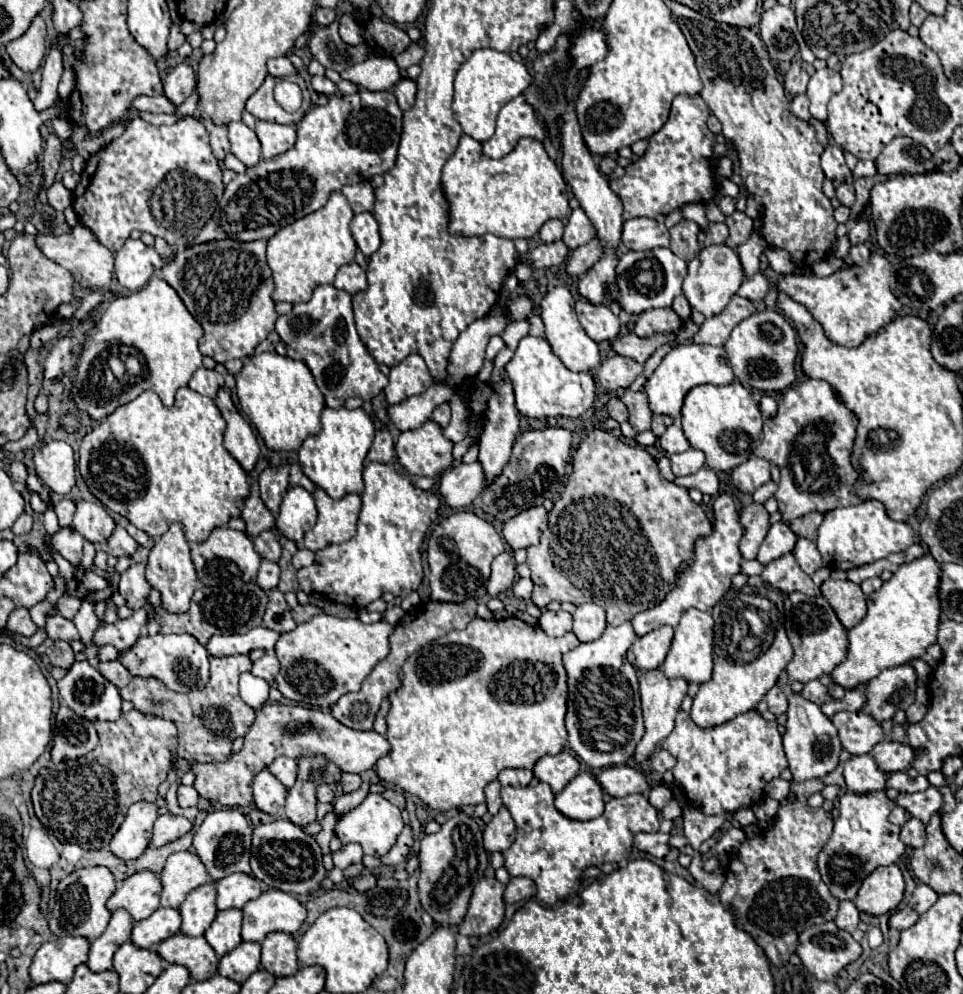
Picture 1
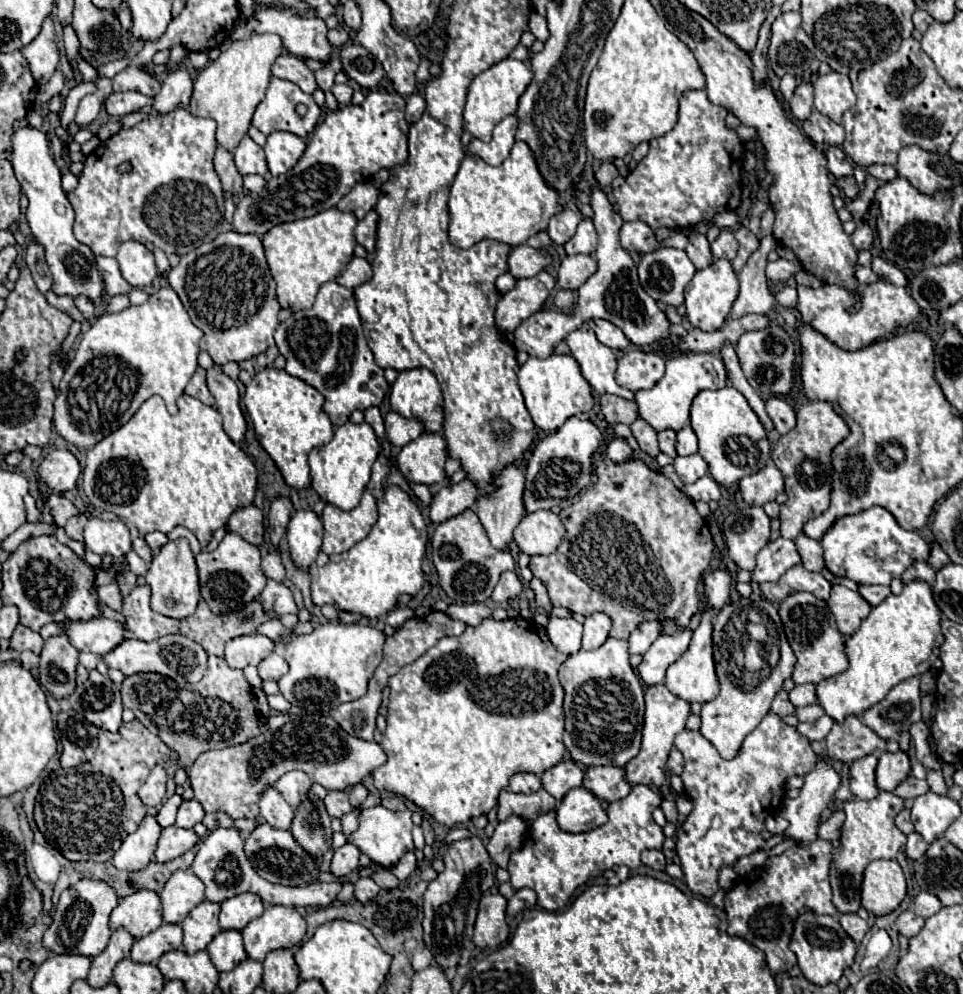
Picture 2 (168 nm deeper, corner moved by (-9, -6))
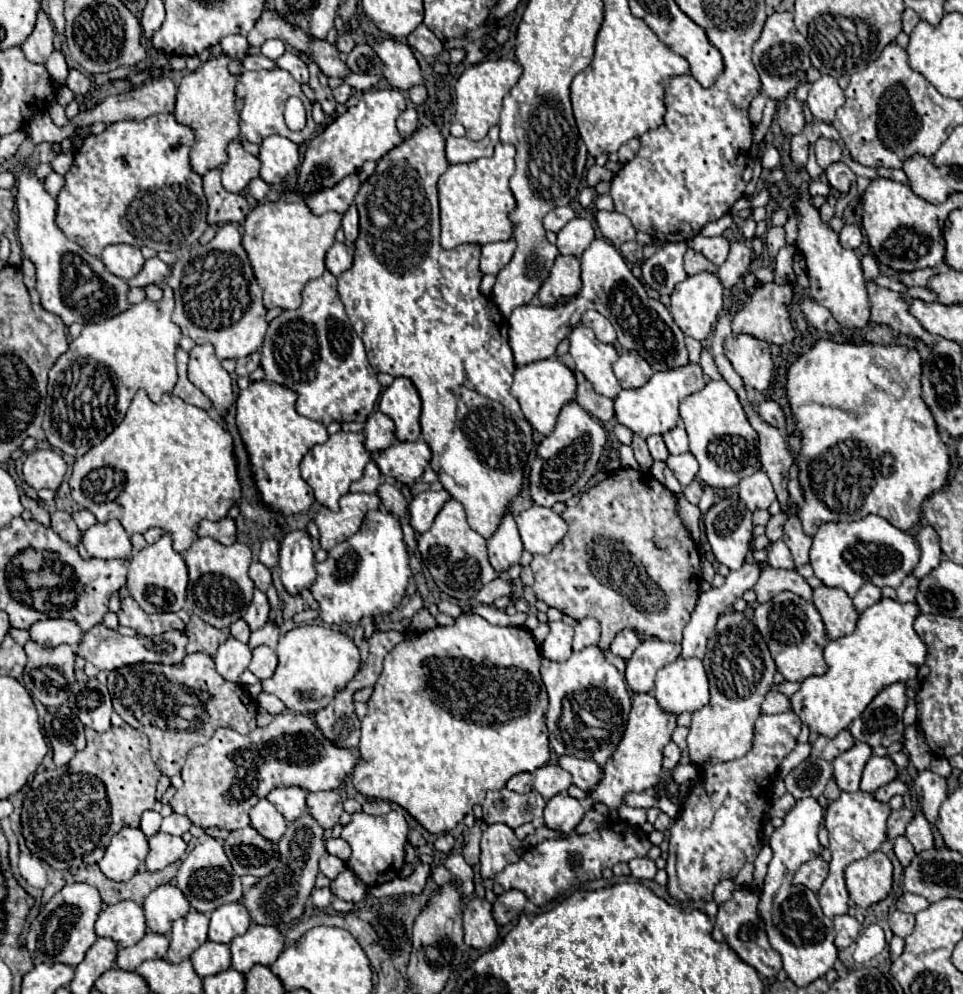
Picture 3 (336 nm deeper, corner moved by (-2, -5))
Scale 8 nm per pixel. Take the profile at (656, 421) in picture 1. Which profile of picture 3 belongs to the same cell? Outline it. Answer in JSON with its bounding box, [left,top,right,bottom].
[646,435,670,461]

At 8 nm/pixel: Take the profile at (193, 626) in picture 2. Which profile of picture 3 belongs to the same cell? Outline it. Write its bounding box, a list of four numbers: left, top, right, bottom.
[186,615,230,657]

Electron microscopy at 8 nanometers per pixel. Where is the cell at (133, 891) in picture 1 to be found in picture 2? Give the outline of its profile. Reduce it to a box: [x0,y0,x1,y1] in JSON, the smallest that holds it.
[109,890,161,938]

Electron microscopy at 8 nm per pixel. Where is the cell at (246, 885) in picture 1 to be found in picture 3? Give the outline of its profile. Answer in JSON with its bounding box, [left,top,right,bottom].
[208,903,250,943]

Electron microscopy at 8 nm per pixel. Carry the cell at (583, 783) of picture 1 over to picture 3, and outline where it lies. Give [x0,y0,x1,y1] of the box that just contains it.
[544,793,586,833]

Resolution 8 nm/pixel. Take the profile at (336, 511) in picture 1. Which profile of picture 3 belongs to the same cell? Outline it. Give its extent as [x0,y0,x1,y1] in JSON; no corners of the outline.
[314,493,380,551]

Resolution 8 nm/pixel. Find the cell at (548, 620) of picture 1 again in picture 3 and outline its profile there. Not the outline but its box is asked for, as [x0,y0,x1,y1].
[542,621,574,661]

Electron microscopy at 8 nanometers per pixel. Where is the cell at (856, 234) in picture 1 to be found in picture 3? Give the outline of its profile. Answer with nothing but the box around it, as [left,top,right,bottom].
[840,225,862,249]

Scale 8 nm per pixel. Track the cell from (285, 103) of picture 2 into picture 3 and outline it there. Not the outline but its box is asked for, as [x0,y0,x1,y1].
[236,69,316,143]

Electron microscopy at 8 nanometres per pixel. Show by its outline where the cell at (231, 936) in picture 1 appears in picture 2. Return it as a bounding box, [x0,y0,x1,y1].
[207,930,247,972]

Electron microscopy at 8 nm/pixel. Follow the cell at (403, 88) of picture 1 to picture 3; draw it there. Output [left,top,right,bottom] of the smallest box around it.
[398,105,418,137]

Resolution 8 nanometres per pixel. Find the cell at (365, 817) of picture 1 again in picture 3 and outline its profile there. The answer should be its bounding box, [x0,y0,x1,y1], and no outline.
[342,811,408,885]

